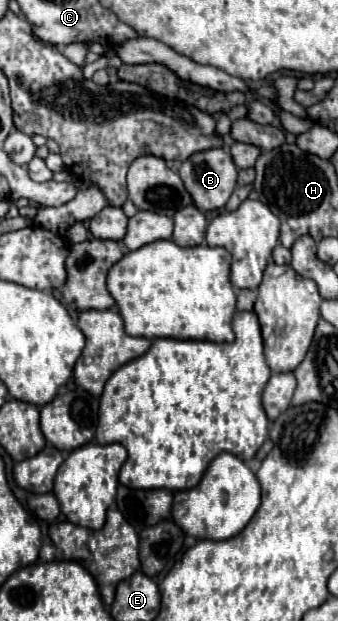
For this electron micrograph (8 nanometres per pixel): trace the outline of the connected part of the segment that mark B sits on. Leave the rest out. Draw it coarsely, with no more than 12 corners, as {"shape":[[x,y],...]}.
{"shape":[[225,149],[193,153],[179,175],[199,211],[223,209],[237,185]]}

